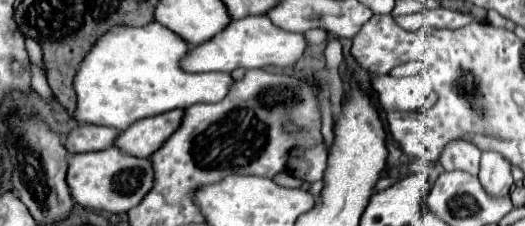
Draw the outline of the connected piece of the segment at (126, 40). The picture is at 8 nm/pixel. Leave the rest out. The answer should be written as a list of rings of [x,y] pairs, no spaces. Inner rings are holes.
[[[158,22],[142,28],[112,28],[98,38],[76,72],[76,120],[126,130],[142,118],[174,108],[186,110],[198,102],[220,102],[230,92],[234,78],[228,72],[184,72],[180,60],[188,54],[188,48],[194,46]]]

